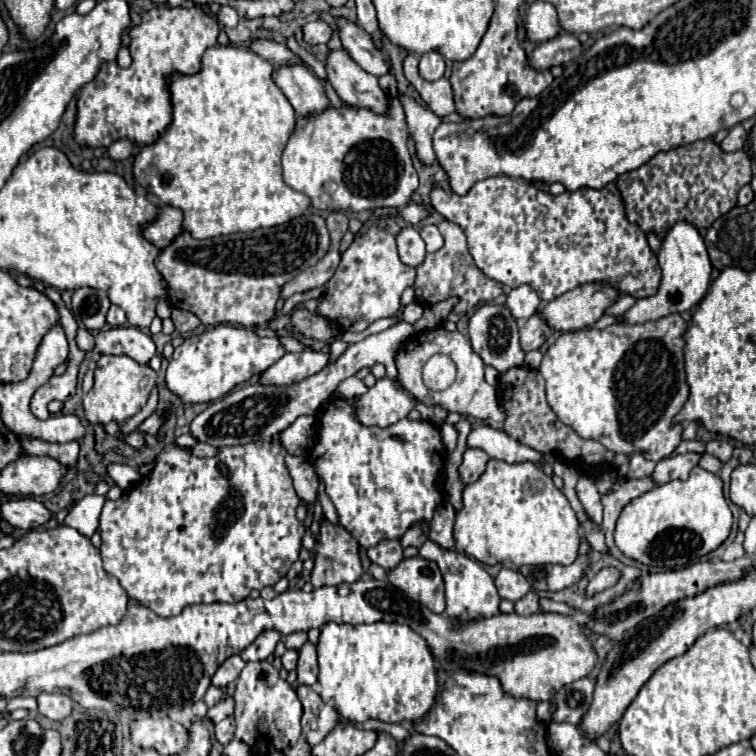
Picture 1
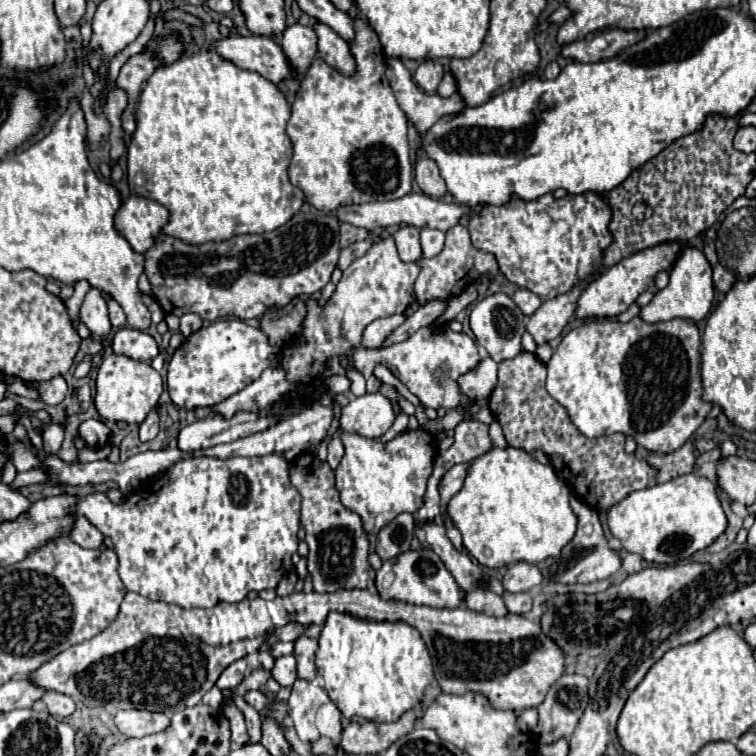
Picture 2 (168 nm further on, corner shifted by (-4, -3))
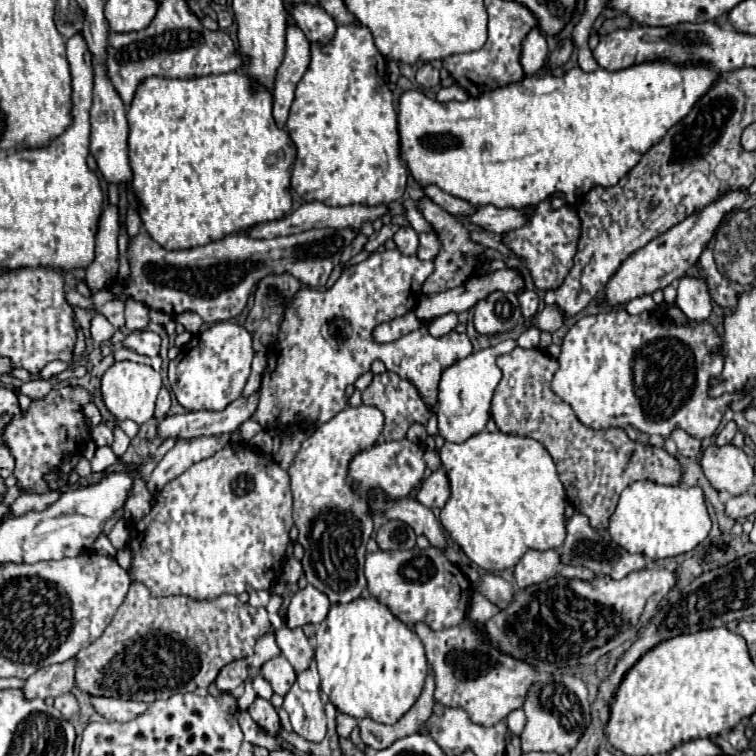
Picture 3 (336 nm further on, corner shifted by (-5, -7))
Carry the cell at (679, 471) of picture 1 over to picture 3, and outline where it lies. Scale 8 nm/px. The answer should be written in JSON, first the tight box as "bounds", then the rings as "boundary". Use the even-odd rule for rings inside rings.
{"bounds":[716,421,738,445],"boundary":[[[728,421],[726,423],[726,427],[716,435],[716,445],[726,445],[726,443],[730,443],[732,441],[732,437],[736,435],[736,431],[738,431],[738,427],[736,427],[736,423],[734,421]]]}

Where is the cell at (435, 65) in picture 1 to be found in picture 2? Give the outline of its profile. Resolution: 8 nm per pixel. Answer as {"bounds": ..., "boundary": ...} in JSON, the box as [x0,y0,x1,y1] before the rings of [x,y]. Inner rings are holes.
{"bounds":[415,59,443,93],"boundary":[[[435,59],[423,61],[423,63],[417,67],[417,71],[415,71],[415,81],[417,81],[417,85],[419,85],[423,91],[427,91],[427,93],[435,93],[437,85],[441,83],[441,79],[443,79],[443,67],[441,67],[441,63],[435,61]]]}

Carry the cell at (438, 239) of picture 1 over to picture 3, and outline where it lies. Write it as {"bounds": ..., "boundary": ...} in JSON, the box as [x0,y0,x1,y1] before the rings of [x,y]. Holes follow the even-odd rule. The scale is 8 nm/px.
{"bounds":[416,233,440,261],"boundary":[[[420,233],[420,247],[416,257],[422,261],[432,261],[438,251],[440,251],[440,239],[434,233]]]}

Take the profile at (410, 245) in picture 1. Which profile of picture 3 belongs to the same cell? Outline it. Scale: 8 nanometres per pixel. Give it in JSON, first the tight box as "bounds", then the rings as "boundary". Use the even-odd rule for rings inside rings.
{"bounds":[392,225,418,255],"boundary":[[[410,225],[400,227],[392,239],[394,239],[400,253],[416,255],[416,251],[418,251],[418,233]]]}

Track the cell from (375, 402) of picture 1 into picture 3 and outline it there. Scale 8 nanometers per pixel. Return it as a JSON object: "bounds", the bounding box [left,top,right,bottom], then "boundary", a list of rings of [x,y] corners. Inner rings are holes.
{"bounds":[288,407,382,605],"boundary":[[[346,407],[336,417],[332,417],[328,423],[320,425],[300,447],[298,455],[294,457],[294,463],[288,469],[290,483],[292,483],[292,495],[294,495],[294,509],[292,517],[298,527],[298,543],[304,549],[302,567],[306,573],[306,579],[310,585],[318,587],[322,593],[328,595],[332,603],[346,605],[354,599],[358,599],[366,589],[366,577],[364,577],[364,557],[366,557],[366,543],[374,531],[372,527],[372,511],[360,491],[354,483],[348,481],[346,465],[352,461],[352,457],[364,449],[370,449],[382,433],[382,413],[376,407]]]}

